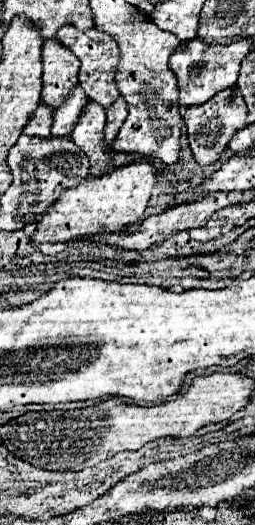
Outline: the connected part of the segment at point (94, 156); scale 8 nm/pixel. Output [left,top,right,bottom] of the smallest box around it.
[72,101,134,177]

